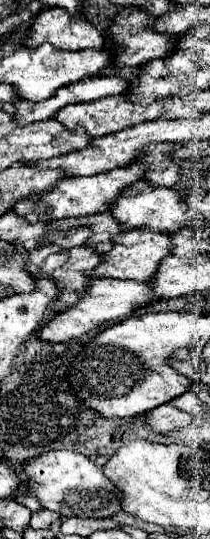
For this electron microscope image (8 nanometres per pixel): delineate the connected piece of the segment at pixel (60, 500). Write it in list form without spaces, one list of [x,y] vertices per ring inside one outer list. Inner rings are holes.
[[[52,450],[34,458],[26,464],[32,494],[40,500],[46,510],[58,512],[60,516],[72,518],[110,518],[122,510],[122,494],[112,480],[102,474],[88,456],[70,450]]]

